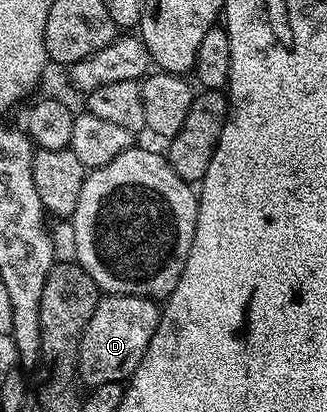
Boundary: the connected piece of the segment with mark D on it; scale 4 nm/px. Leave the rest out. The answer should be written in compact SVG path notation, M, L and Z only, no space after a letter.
M102 294L79 341L77 374L80 382L92 389L99 385L124 384L128 381L135 369L139 369L139 361L143 361L143 353L147 353L147 345L151 345L151 337L155 337L160 320L161 307L152 299Z

